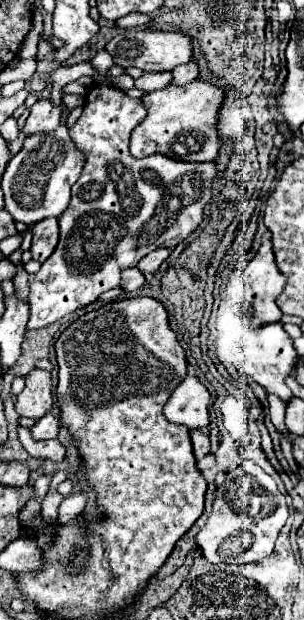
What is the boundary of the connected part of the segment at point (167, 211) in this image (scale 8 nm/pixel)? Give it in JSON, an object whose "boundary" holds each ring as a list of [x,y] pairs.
{"boundary":[[[93,83],[93,87],[89,89],[83,113],[69,129],[69,135],[75,141],[77,149],[87,155],[87,163],[79,181],[73,185],[67,211],[59,215],[61,233],[55,251],[37,273],[29,275],[31,317],[27,329],[47,327],[59,321],[63,315],[97,301],[101,293],[119,285],[121,271],[137,267],[137,263],[157,247],[177,247],[201,225],[205,205],[209,203],[213,193],[217,163],[187,163],[169,159],[165,155],[149,155],[145,159],[131,157],[129,137],[131,131],[145,119],[145,115],[147,111],[141,105],[141,99],[133,99],[117,87]]]}

